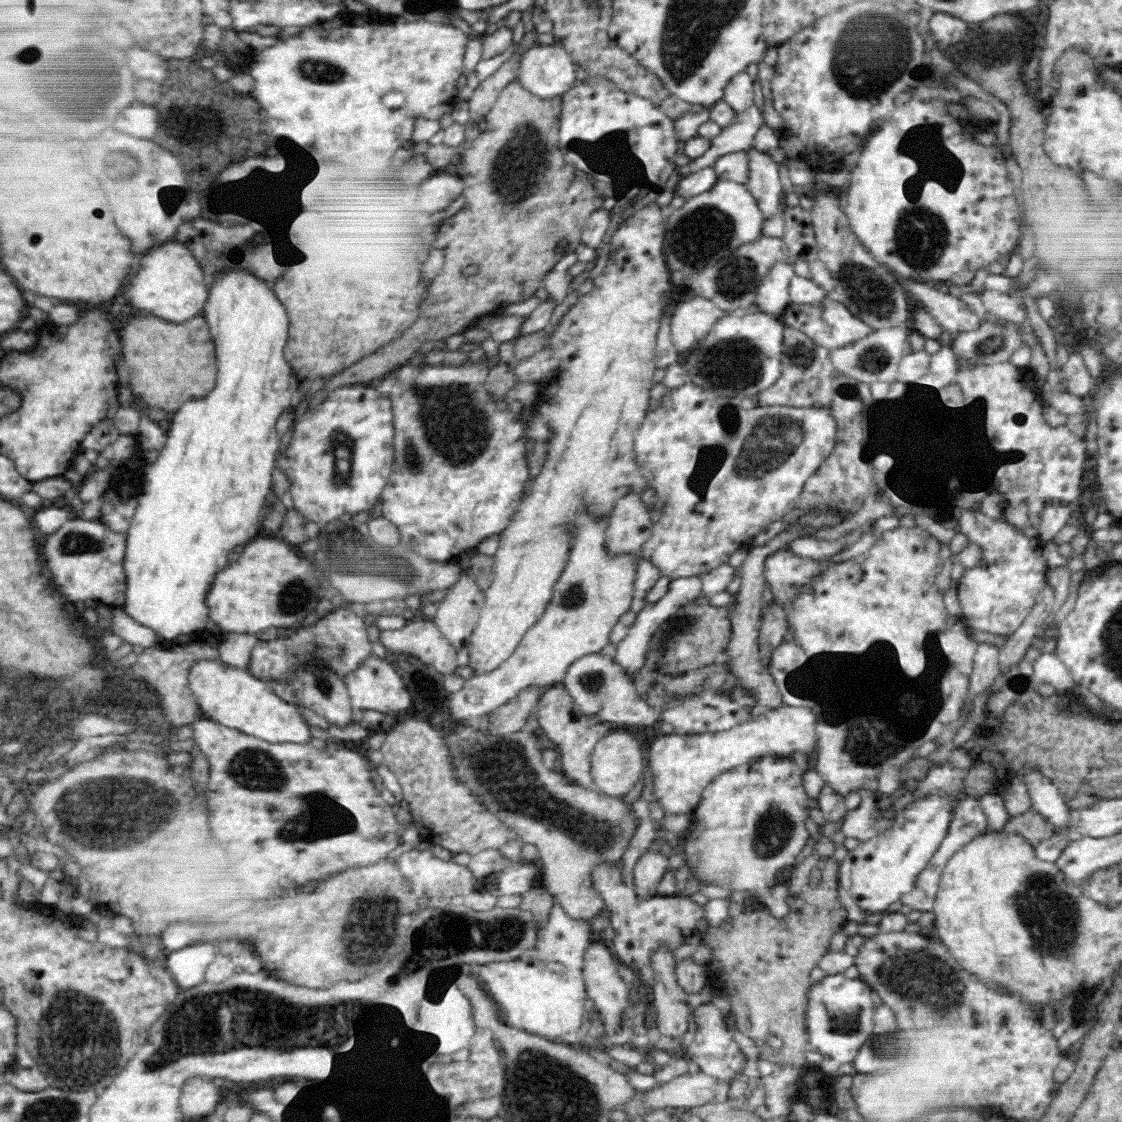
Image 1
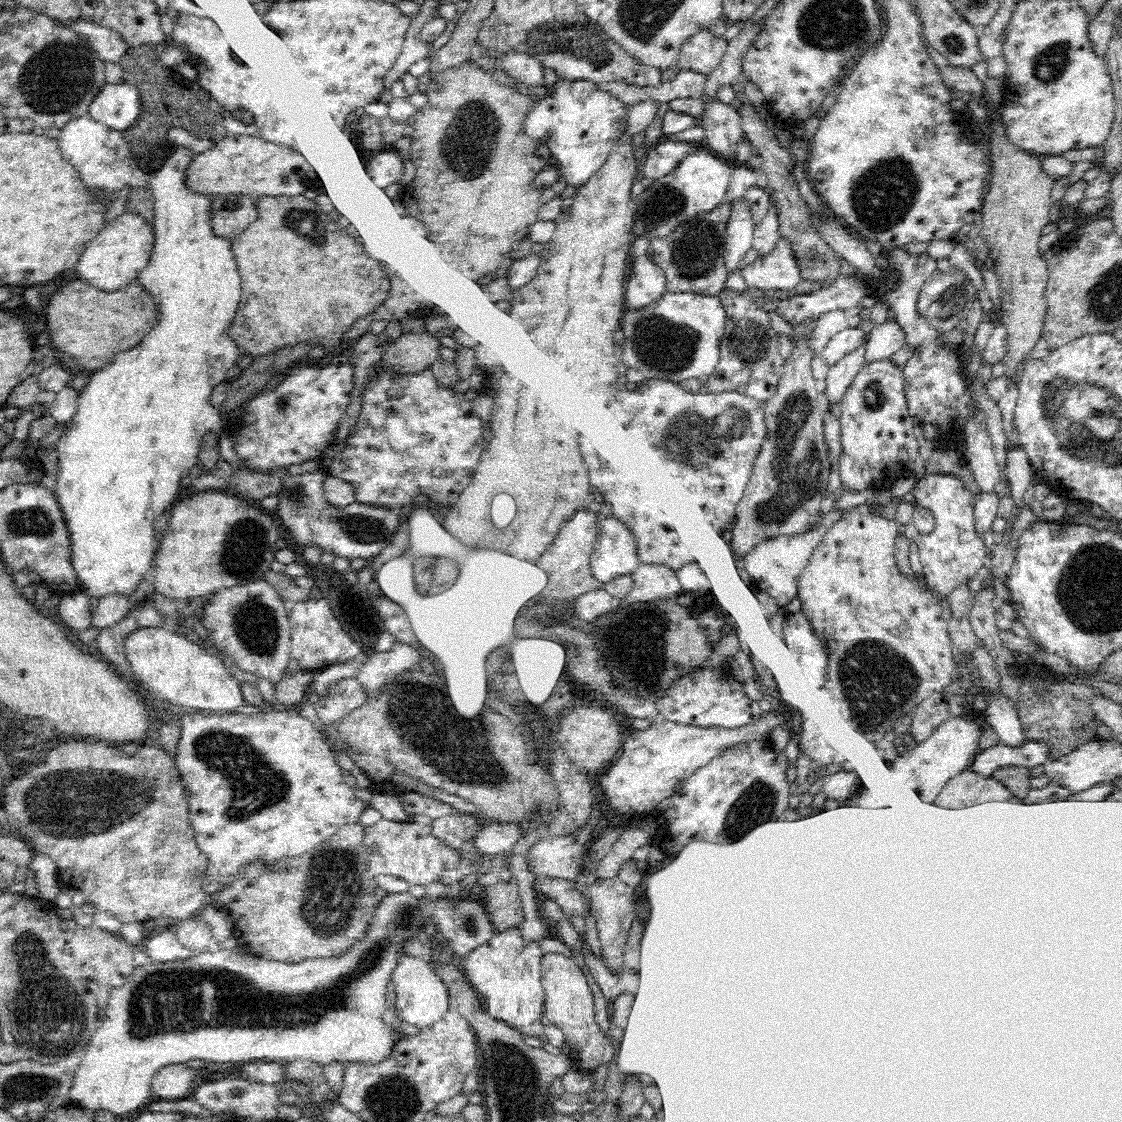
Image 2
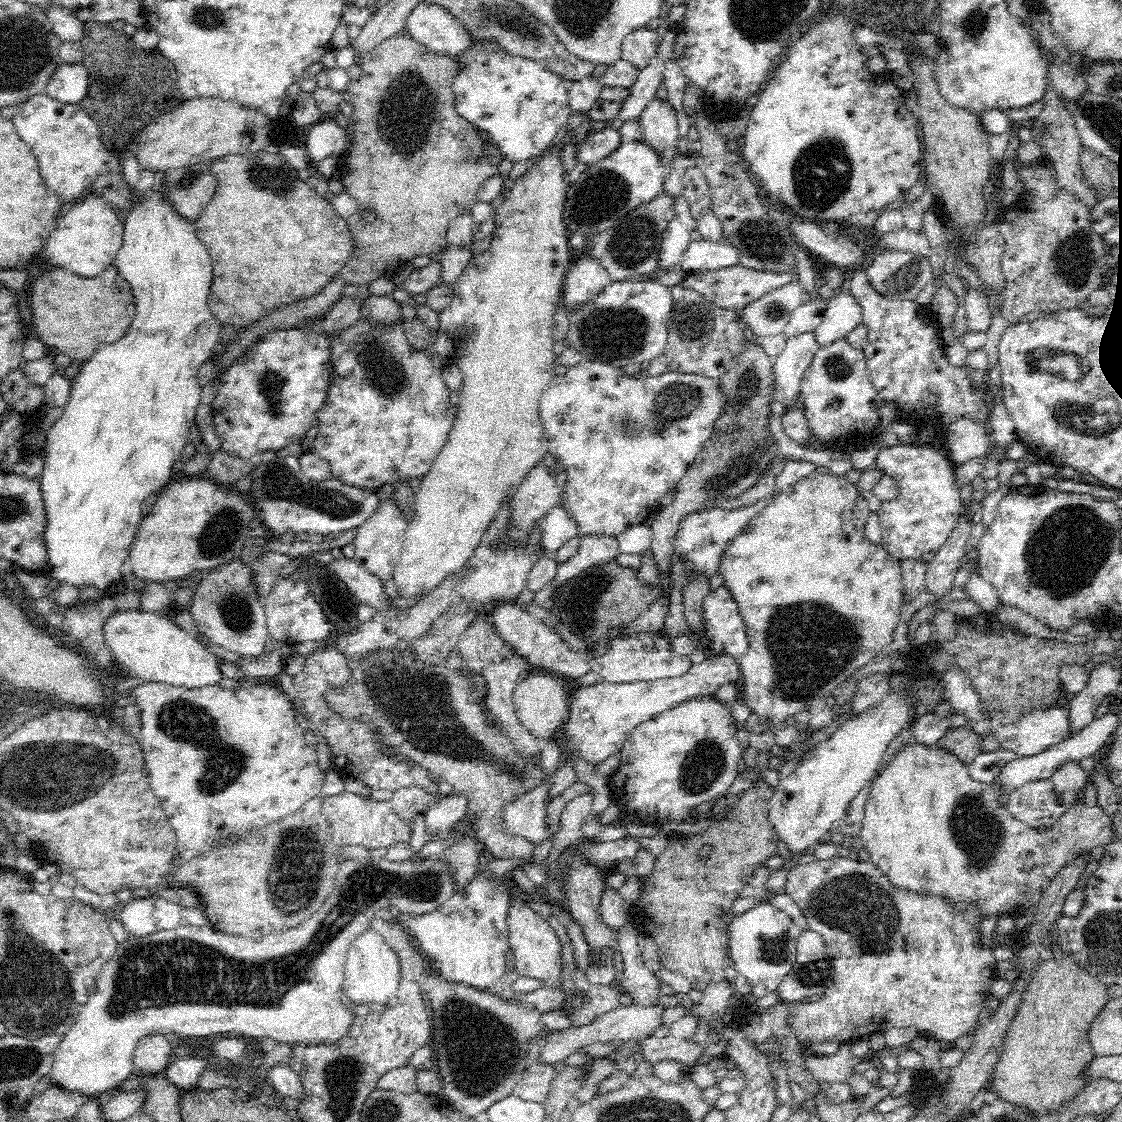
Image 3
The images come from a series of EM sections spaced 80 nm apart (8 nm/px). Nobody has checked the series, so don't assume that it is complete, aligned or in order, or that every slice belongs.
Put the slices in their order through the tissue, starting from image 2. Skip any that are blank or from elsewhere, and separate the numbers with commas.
2, 3, 1

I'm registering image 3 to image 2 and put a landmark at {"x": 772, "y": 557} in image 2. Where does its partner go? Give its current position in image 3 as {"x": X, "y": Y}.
{"x": 705, "y": 531}

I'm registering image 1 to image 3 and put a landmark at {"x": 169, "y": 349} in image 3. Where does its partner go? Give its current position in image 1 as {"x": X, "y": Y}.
{"x": 250, "y": 404}

